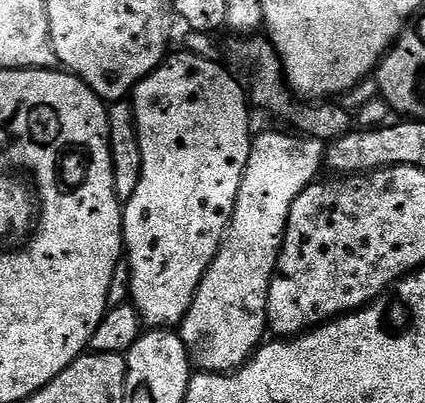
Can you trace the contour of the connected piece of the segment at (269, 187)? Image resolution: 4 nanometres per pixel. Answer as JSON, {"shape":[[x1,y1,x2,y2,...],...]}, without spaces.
{"shape":[[263,132,252,139,231,225,181,325,191,363,199,372,226,374,242,368,264,343,263,335,268,335,267,291,279,261,289,210,296,198,316,183,319,164,321,168,325,160,320,141,290,135]]}

